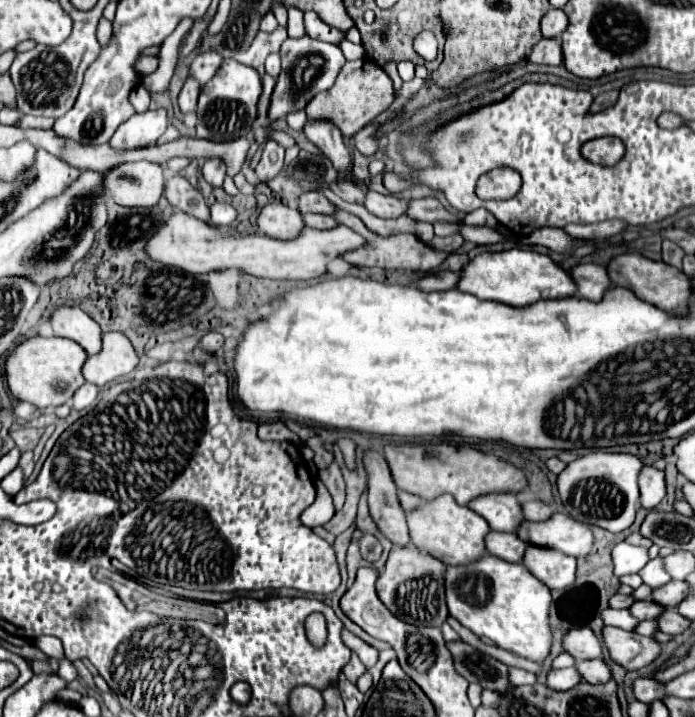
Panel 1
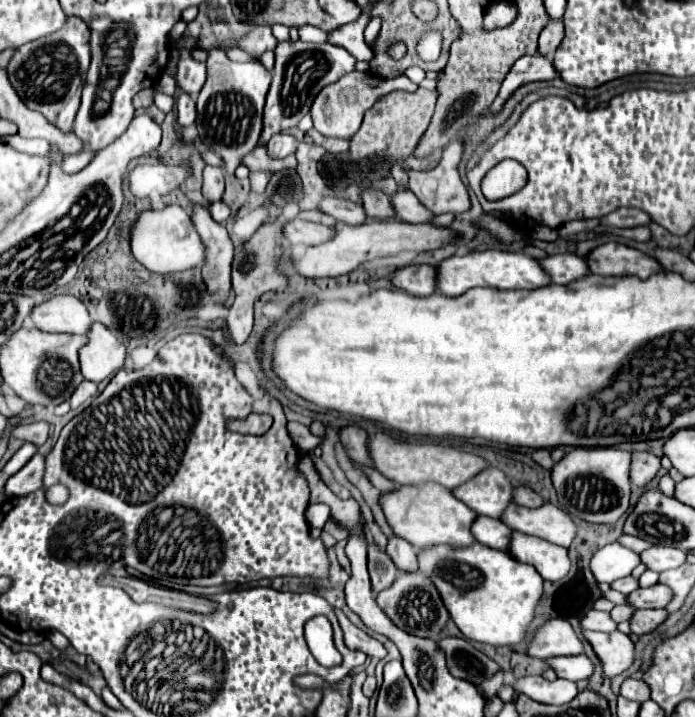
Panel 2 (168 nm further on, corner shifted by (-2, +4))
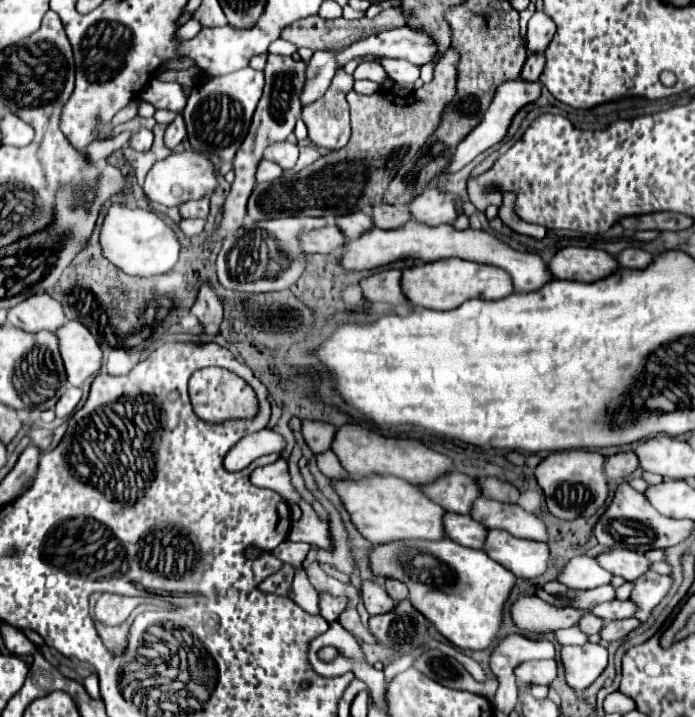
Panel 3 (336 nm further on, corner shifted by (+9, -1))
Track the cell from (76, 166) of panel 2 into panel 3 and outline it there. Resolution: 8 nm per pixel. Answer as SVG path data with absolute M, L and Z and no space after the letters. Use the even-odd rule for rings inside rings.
M121 132L119 136L115 138L105 138L105 140L97 140L97 142L91 142L85 150L85 158L91 162L91 164L97 164L101 160L105 160L109 154L125 148L125 142L129 140L129 134L131 132Z

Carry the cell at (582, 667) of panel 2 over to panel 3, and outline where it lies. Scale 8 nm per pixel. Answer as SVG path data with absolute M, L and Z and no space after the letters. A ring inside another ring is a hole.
M531 660L517 666L515 676L527 684L551 684L557 678L557 662L555 660Z

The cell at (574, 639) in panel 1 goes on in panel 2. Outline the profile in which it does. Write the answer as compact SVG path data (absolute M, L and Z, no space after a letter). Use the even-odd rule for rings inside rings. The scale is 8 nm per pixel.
M552 619L540 625L532 637L532 643L528 645L528 655L536 659L578 653L582 653L582 641L564 619Z

